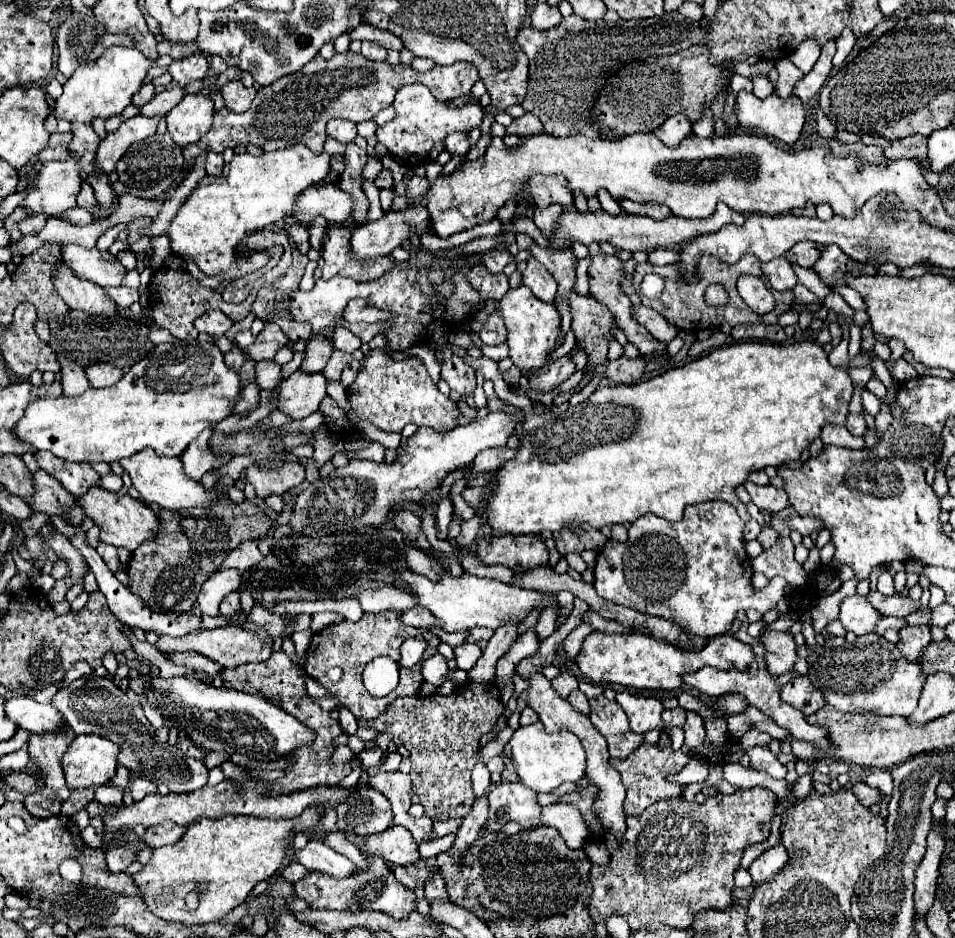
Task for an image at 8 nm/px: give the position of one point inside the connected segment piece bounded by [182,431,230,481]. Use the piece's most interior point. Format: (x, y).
(197, 460)

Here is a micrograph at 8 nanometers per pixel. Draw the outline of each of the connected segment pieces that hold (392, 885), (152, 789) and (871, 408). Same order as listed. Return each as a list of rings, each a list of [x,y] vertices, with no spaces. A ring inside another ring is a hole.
[[[360,851],[368,867],[356,867],[354,875],[350,879],[334,879],[322,871],[308,871],[308,875],[300,881],[296,881],[292,887],[298,897],[302,897],[310,907],[320,909],[338,909],[338,911],[382,911],[386,915],[392,915],[394,919],[406,919],[412,911],[416,911],[416,895],[408,887],[396,881],[394,873],[388,869],[382,855],[366,855],[366,851]]]
[[[138,777],[138,779],[134,779],[130,783],[130,793],[132,793],[134,801],[138,801],[138,799],[150,795],[150,793],[156,793],[156,783],[154,781],[148,781],[144,777]]]
[[[864,389],[861,398],[862,407],[864,407],[864,409],[868,409],[868,413],[870,413],[870,415],[876,415],[876,413],[880,411],[882,401],[873,393]]]

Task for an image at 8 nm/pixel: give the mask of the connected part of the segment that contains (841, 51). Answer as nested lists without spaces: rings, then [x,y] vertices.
[[[844,29],[844,31],[840,33],[840,37],[836,39],[836,55],[834,55],[832,63],[834,63],[834,65],[840,65],[840,63],[850,55],[850,51],[852,51],[854,43],[856,43],[854,33],[852,33],[852,31],[848,31],[848,29]]]

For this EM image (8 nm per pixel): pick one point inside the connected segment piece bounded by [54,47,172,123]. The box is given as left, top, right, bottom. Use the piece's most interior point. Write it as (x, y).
(102, 89)

